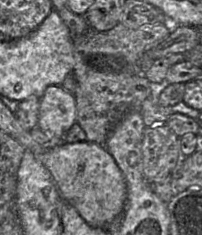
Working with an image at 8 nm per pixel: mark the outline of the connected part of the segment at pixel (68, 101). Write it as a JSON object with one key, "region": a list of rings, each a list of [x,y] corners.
{"region":[[[51,85],[40,98],[37,127],[44,133],[63,137],[76,123],[76,101],[74,95],[61,86]]]}

